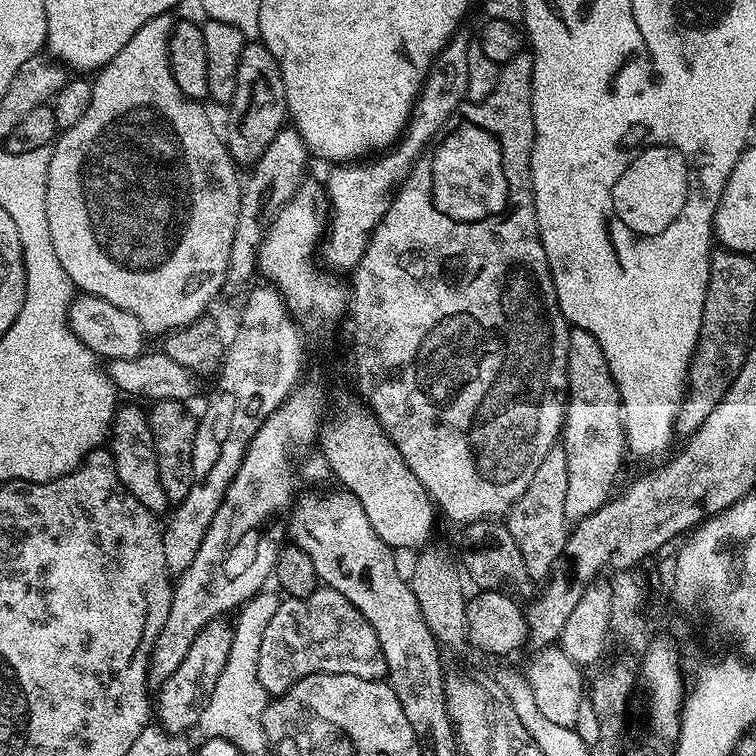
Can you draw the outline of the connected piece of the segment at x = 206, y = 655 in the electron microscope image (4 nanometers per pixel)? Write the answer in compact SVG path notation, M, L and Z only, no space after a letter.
M217 618L209 621L204 628L198 630L194 642L186 650L186 658L178 666L176 672L166 678L166 682L159 685L156 696L156 712L160 715L159 723L165 731L173 734L184 734L197 727L201 701L206 693L214 686L218 674L222 674L222 666L226 664L226 658L230 652L232 641L232 624L227 619Z

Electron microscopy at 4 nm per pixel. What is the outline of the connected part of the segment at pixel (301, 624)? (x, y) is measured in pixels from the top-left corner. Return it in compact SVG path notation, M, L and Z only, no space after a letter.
M327 586L317 587L316 592L304 600L281 599L274 610L274 618L270 618L266 625L262 646L258 649L258 682L262 682L265 693L272 698L281 696L310 674L350 674L354 678L376 682L387 670L374 626L370 626L368 619L349 600L342 598L342 594Z

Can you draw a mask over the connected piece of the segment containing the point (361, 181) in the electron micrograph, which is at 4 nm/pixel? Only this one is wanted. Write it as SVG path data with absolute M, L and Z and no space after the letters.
M457 34L449 40L440 55L433 59L425 77L424 87L416 100L416 107L408 120L408 127L403 136L391 150L385 151L384 156L368 165L354 162L344 162L329 174L326 179L328 203L333 216L330 227L326 232L326 244L336 248L328 256L333 264L331 267L355 269L364 251L368 249L368 239L376 225L384 219L388 212L388 205L392 202L393 193L408 177L420 153L436 139L436 133L450 118L450 114L465 103L468 94L468 71L466 70L466 54L470 40L463 34Z

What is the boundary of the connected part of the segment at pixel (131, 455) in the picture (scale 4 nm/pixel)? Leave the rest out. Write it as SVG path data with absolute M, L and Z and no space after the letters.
M124 403L116 408L110 425L110 451L122 486L126 486L126 490L130 490L130 494L134 494L134 498L146 506L146 510L154 514L167 513L170 505L160 485L156 451L152 445L152 431L145 409L140 409L136 404Z

